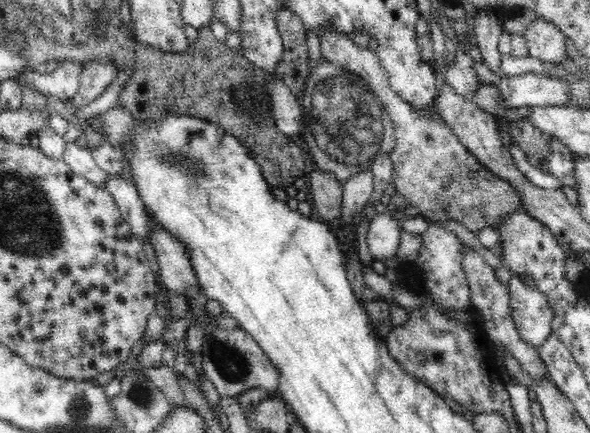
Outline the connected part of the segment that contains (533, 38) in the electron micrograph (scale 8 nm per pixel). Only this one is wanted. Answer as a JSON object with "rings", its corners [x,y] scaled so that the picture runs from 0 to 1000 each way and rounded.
{"rings":[[[910,39],[890,72],[892,113],[900,132],[931,141],[946,139],[963,113],[963,92],[931,48]]]}

